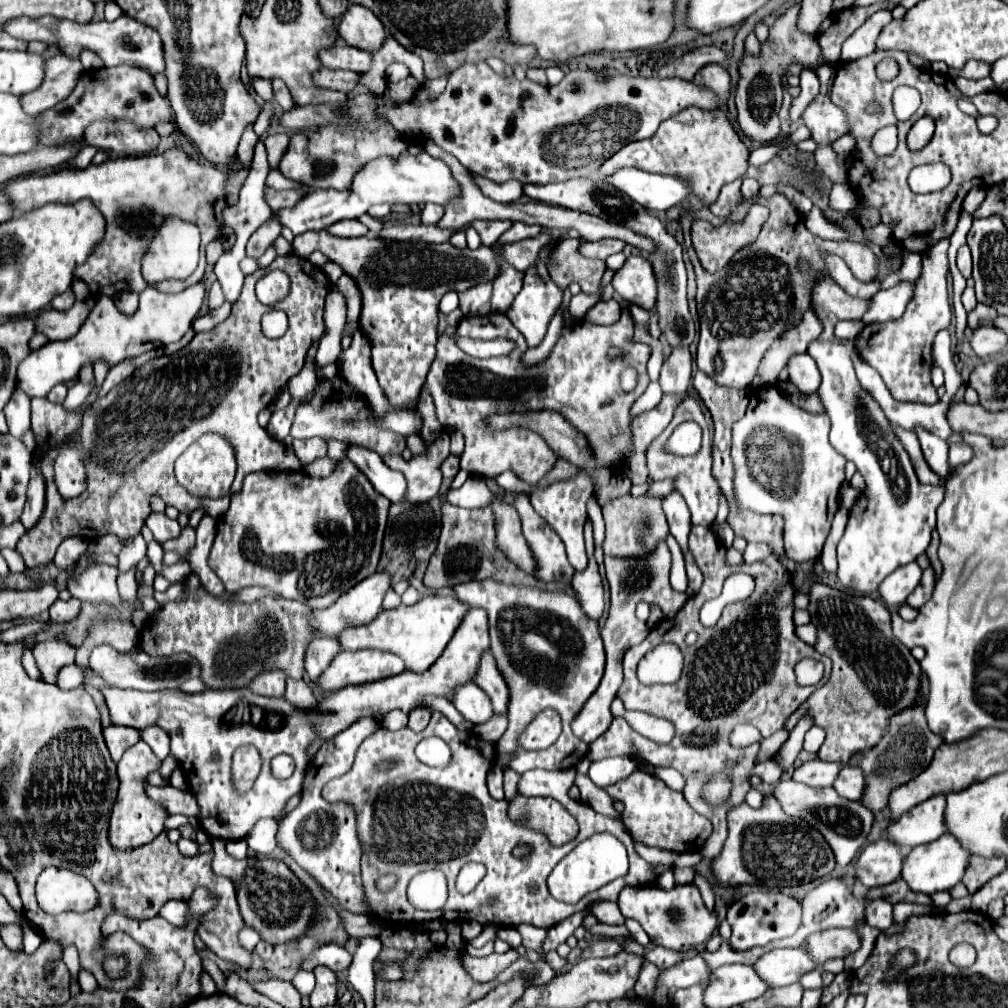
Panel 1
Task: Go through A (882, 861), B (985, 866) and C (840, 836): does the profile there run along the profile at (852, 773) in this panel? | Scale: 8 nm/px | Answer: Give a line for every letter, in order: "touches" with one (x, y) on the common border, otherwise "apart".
A: apart
B: apart
C: touches (843, 796)

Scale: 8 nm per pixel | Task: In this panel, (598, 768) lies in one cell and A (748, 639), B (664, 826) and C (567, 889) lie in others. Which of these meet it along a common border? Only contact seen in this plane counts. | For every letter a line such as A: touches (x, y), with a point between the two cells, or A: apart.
A: touches (616, 756)
B: touches (621, 780)
C: apart

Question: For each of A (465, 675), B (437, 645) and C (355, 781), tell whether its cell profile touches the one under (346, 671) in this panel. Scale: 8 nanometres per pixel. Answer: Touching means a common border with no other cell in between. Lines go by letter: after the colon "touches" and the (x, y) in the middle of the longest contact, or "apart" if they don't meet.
A: touches (366, 682)
B: touches (379, 650)
C: apart

